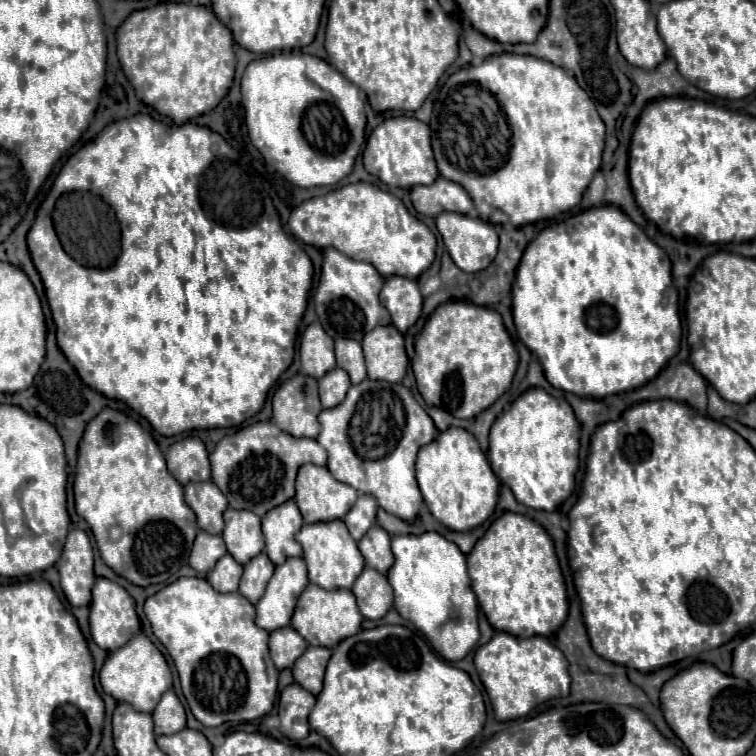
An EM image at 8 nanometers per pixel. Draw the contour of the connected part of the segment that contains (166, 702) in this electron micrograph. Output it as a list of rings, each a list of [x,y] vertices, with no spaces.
[[[173,690],[165,692],[159,700],[157,708],[153,710],[153,722],[155,722],[155,734],[175,734],[185,728],[185,708],[181,706],[179,698]]]

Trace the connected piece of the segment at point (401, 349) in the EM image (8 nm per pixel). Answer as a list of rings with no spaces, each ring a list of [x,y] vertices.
[[[377,326],[363,338],[367,376],[371,380],[401,382],[407,372],[407,354],[403,336],[395,326]]]

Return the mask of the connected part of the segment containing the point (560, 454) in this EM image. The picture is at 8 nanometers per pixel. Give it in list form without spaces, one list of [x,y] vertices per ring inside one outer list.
[[[531,388],[521,394],[507,412],[503,412],[489,436],[489,452],[487,458],[491,462],[497,478],[507,484],[515,498],[529,508],[555,512],[575,490],[575,474],[579,470],[579,422],[573,414],[573,408],[567,400],[555,398],[547,394],[543,388]]]

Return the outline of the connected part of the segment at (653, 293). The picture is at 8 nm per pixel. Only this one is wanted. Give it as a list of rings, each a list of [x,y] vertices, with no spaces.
[[[617,206],[589,208],[539,232],[539,236],[527,246],[521,264],[517,268],[517,278],[513,284],[513,320],[521,342],[537,356],[537,360],[545,370],[547,380],[555,388],[573,392],[581,398],[595,398],[595,400],[601,400],[609,394],[635,390],[651,382],[667,366],[667,362],[679,352],[679,342],[681,342],[681,320],[677,310],[677,288],[673,286],[673,278],[671,278],[671,260],[667,252],[661,246],[657,246],[653,240],[649,240],[647,234]]]

